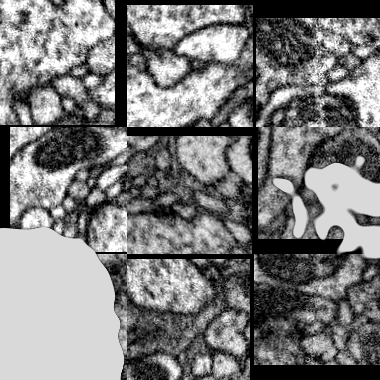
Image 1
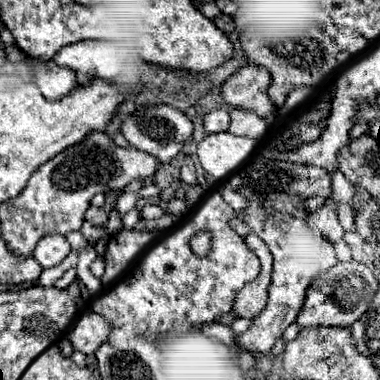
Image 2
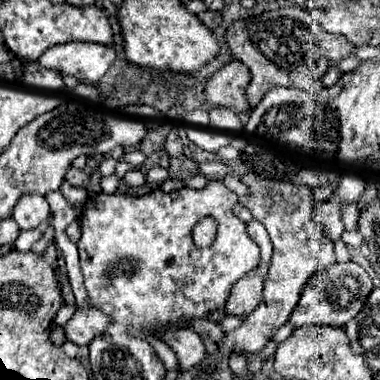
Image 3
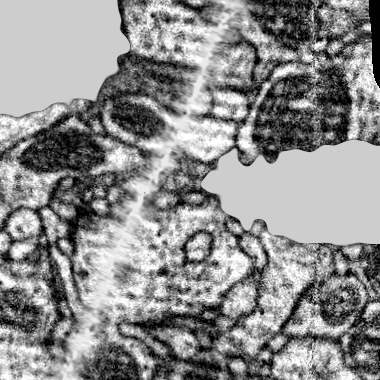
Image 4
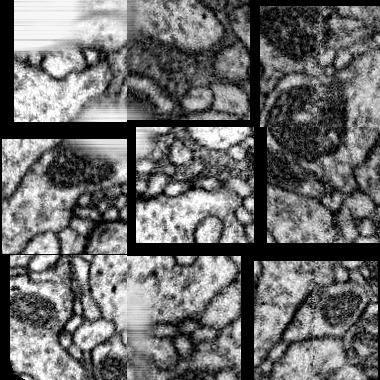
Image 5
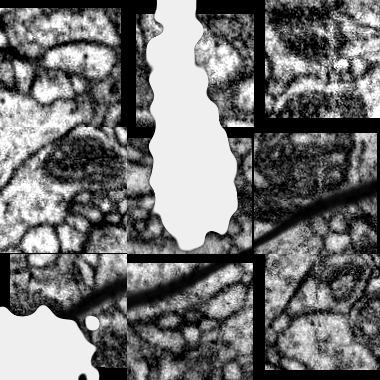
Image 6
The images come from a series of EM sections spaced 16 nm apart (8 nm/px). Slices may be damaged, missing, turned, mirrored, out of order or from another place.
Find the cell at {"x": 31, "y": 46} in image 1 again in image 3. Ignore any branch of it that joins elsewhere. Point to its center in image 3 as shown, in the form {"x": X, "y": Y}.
{"x": 136, "y": 256}

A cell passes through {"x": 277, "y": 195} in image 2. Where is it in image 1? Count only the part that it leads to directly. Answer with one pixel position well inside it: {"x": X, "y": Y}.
{"x": 276, "y": 341}

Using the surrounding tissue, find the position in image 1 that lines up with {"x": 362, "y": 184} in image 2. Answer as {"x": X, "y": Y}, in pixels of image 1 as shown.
{"x": 365, "y": 313}

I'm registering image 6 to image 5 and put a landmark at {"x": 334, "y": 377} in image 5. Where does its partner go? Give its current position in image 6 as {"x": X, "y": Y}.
{"x": 339, "y": 354}

